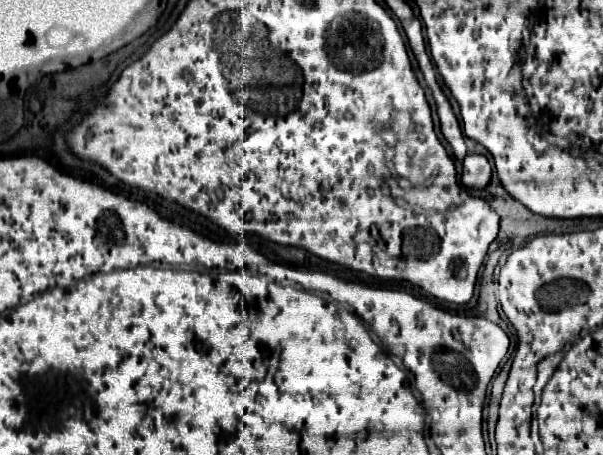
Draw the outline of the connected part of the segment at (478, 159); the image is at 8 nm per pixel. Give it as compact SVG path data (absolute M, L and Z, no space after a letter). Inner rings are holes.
M467 154L463 160L461 182L465 188L485 188L491 180L491 164L481 154Z

